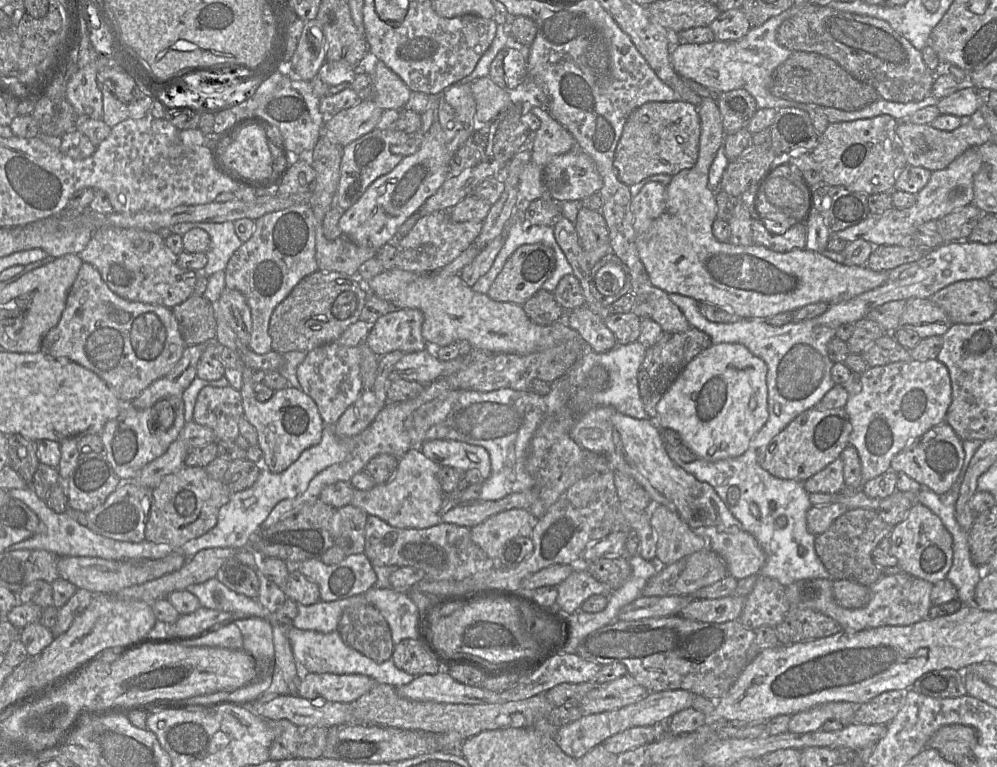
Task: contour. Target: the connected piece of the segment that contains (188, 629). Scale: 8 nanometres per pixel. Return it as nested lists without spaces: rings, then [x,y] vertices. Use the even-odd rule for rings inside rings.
[[[200,607],[196,611],[180,615],[171,625],[168,625],[168,634],[192,635],[212,630],[214,625],[232,621],[232,614],[226,611]]]

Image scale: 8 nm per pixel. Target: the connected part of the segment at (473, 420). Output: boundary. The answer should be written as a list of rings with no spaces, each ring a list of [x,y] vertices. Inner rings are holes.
[[[499,389],[491,392],[455,390],[415,427],[416,439],[411,448],[420,449],[423,442],[436,439],[455,440],[483,447],[490,455],[491,475],[483,483],[481,499],[498,500],[511,493],[534,488],[534,480],[525,468],[525,457],[528,445],[545,417],[546,406],[543,396],[532,391],[513,389]]]

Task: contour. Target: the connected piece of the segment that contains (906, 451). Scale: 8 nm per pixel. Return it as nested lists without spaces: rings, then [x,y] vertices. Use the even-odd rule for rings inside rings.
[[[945,421],[931,427],[921,436],[910,441],[891,460],[891,470],[896,473],[904,473],[921,487],[929,489],[937,494],[948,492],[958,479],[964,464],[965,452],[962,440],[957,436],[953,428]]]

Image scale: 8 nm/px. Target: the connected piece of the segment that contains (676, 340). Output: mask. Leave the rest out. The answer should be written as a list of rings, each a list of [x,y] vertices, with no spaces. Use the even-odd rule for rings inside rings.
[[[690,327],[684,332],[664,332],[654,345],[647,348],[637,379],[643,408],[649,418],[655,418],[657,403],[686,365],[711,345],[712,341],[708,334]]]

